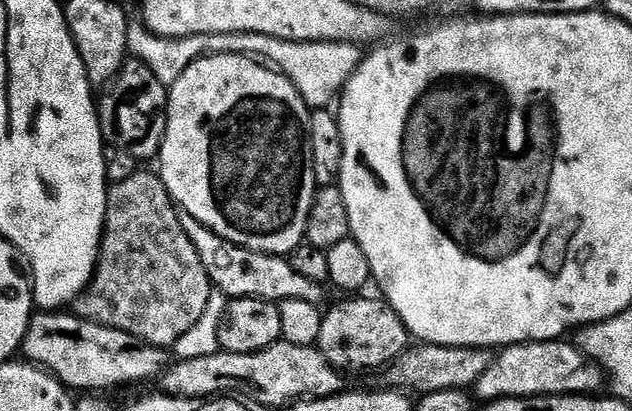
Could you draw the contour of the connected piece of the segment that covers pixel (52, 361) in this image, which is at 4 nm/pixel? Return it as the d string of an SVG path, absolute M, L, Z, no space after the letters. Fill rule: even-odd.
M37 310L33 314L26 329L22 355L27 362L49 371L73 392L80 391L76 393L108 393L111 387L155 380L164 374L170 363L165 348L138 341L138 337L130 337L130 333L91 323L63 310Z

